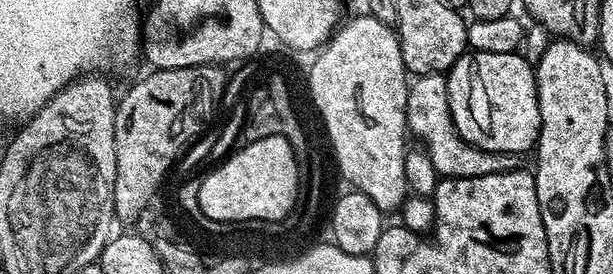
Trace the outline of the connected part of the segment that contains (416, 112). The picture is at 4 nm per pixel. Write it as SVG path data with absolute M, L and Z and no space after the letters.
M421 73L409 84L408 98L406 99L408 108L408 131L414 138L421 137L423 148L428 154L430 163L434 163L436 172L441 178L446 177L477 177L478 175L494 175L495 173L505 173L511 169L521 168L522 161L515 153L491 153L485 149L474 147L466 139L460 137L460 132L454 127L454 119L450 111L450 99L448 98L448 79L443 73Z

